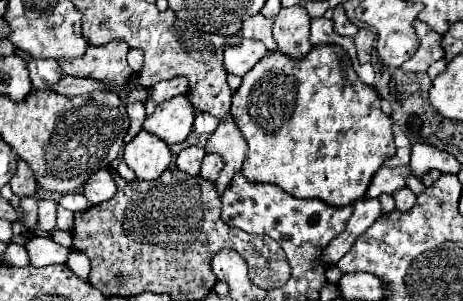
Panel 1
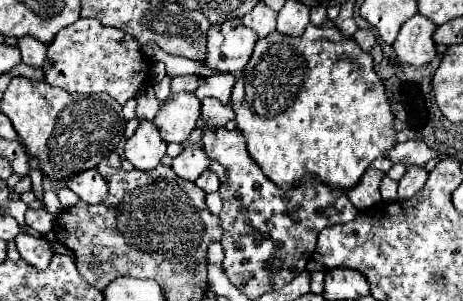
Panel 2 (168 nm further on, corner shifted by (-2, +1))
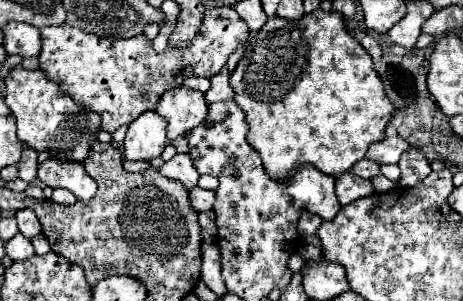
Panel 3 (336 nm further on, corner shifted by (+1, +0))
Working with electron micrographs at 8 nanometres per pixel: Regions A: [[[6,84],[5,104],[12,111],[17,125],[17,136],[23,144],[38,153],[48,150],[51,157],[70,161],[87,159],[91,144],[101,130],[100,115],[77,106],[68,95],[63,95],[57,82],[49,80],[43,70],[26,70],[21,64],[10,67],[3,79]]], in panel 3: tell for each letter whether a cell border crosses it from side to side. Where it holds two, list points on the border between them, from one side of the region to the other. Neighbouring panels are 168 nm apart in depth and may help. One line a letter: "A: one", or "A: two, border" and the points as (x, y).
A: one

